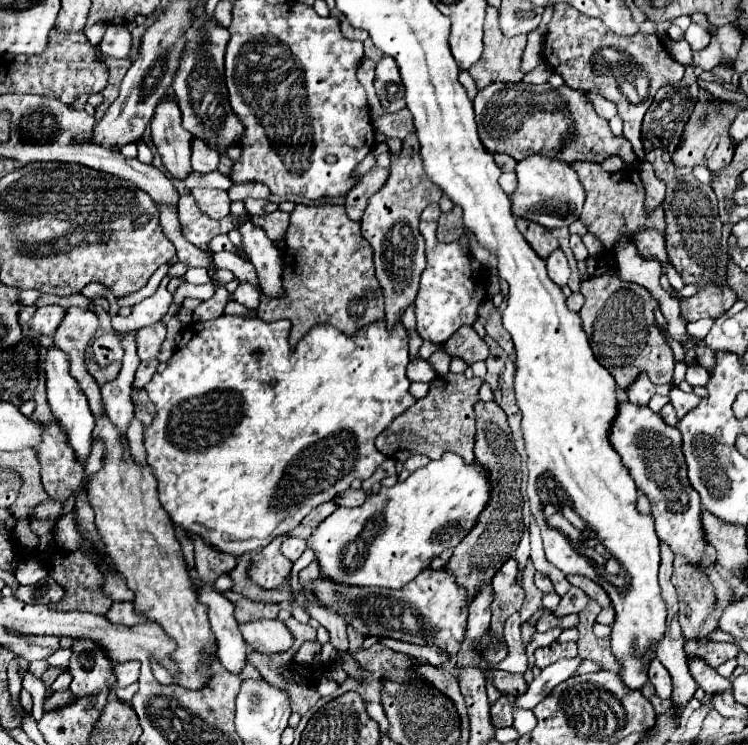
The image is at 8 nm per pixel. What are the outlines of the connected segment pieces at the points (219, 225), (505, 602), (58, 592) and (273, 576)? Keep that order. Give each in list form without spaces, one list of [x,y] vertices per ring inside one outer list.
[[[189,189],[181,191],[177,209],[179,209],[179,221],[183,225],[183,235],[201,251],[211,252],[209,242],[215,235],[225,235],[231,229],[235,229],[233,215],[227,215],[221,221],[213,221],[205,213],[201,213]]]
[[[509,559],[493,577],[491,585],[495,589],[495,599],[491,603],[491,611],[493,611],[493,619],[491,619],[491,633],[501,635],[503,633],[503,625],[507,621],[509,615],[517,613],[525,595],[523,595],[523,587],[517,583],[515,579],[517,575],[517,561]]]
[[[41,579],[41,583],[35,585],[27,585],[27,587],[19,587],[15,597],[23,603],[43,603],[47,605],[57,603],[63,599],[63,589],[59,585],[55,585],[53,579]]]
[[[287,535],[275,537],[267,547],[251,553],[251,565],[247,569],[247,577],[265,591],[287,587],[295,597],[297,591],[287,583],[289,577],[291,577],[293,563],[287,561],[287,557],[283,557],[279,553],[279,545],[285,537]]]

